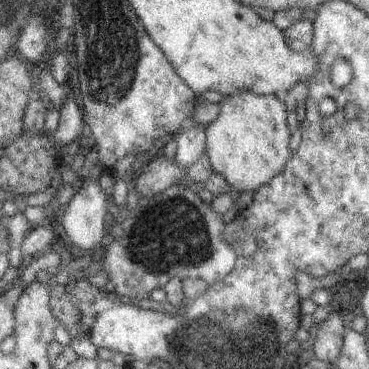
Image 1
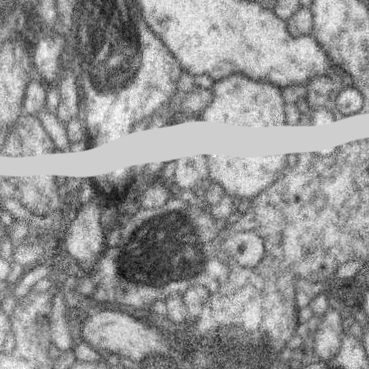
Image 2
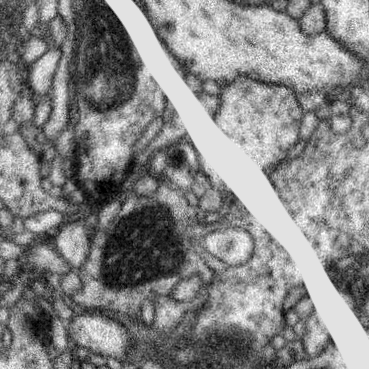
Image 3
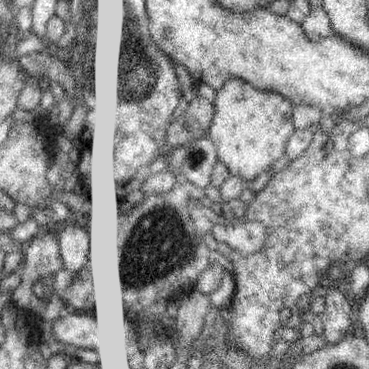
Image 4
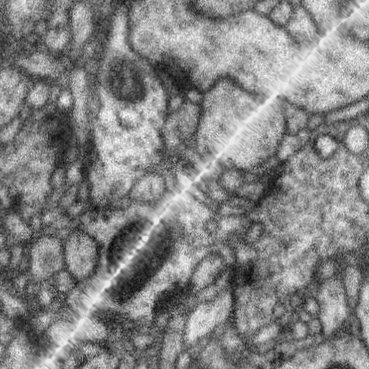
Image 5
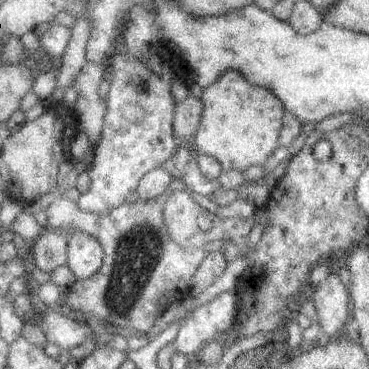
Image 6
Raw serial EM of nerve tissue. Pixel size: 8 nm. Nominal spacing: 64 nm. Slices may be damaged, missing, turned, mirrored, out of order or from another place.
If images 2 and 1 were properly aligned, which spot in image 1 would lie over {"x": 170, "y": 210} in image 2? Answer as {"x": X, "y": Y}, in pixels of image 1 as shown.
{"x": 169, "y": 195}

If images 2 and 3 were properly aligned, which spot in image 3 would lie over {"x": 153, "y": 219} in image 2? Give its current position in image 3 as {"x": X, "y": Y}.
{"x": 144, "y": 208}

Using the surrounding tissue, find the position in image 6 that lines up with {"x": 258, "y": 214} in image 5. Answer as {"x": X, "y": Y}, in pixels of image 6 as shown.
{"x": 255, "y": 218}

